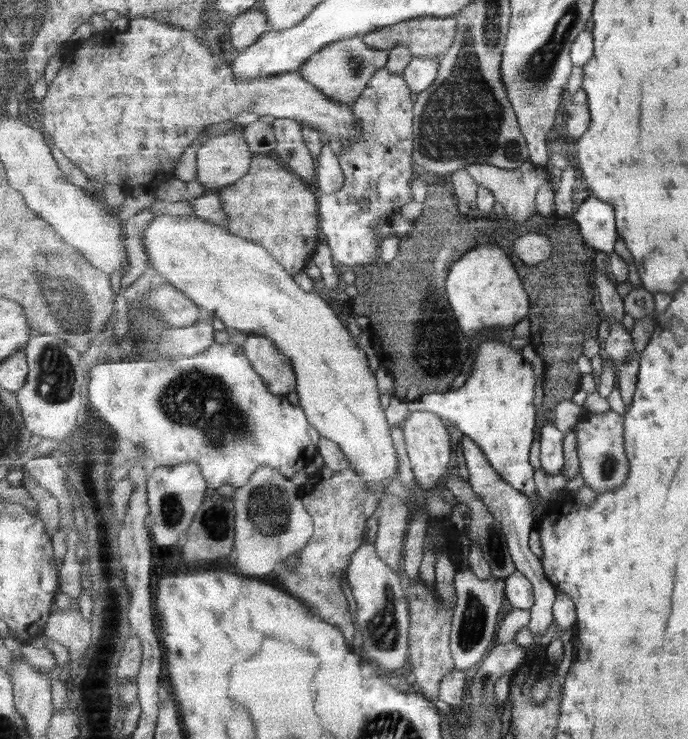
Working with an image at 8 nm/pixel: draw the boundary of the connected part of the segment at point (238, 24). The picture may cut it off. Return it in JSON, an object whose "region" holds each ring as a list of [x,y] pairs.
{"region":[[[249,9],[233,20],[229,30],[231,44],[238,52],[243,51],[271,29],[268,16],[263,11]]]}

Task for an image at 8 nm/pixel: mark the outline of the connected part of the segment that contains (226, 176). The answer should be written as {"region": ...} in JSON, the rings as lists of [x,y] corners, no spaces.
{"region":[[[244,126],[203,142],[198,152],[198,180],[209,192],[235,185],[250,172],[253,152],[245,138]]]}

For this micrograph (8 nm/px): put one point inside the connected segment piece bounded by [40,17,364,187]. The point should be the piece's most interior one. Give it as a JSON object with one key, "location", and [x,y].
{"location":[124,110]}

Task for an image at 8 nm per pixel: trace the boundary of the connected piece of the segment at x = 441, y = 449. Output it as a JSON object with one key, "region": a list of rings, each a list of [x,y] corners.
{"region":[[[409,412],[401,427],[406,438],[406,447],[417,483],[425,491],[435,488],[443,476],[448,476],[451,452],[453,452],[451,436],[443,425],[443,418],[434,412]]]}

